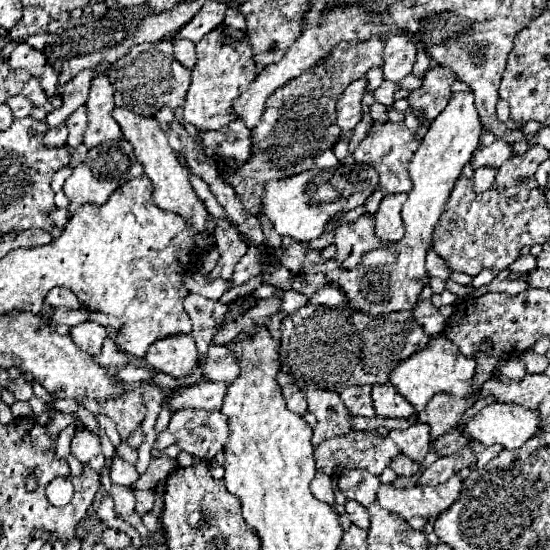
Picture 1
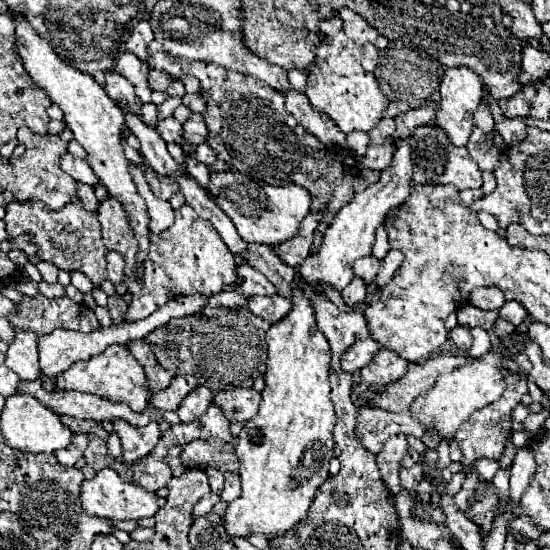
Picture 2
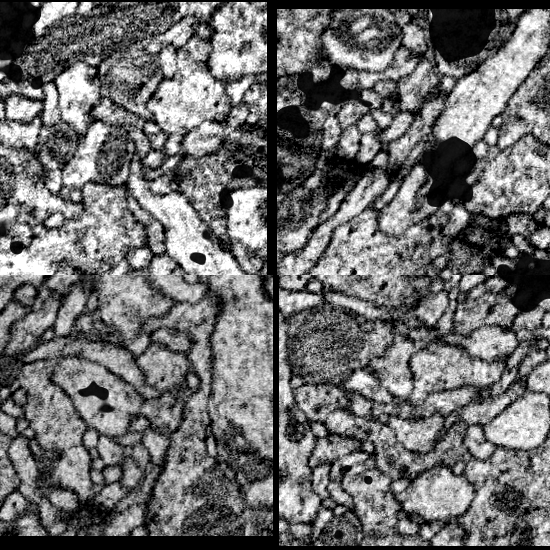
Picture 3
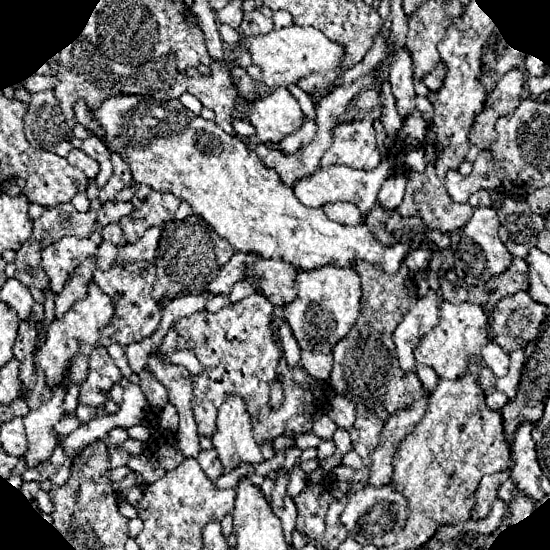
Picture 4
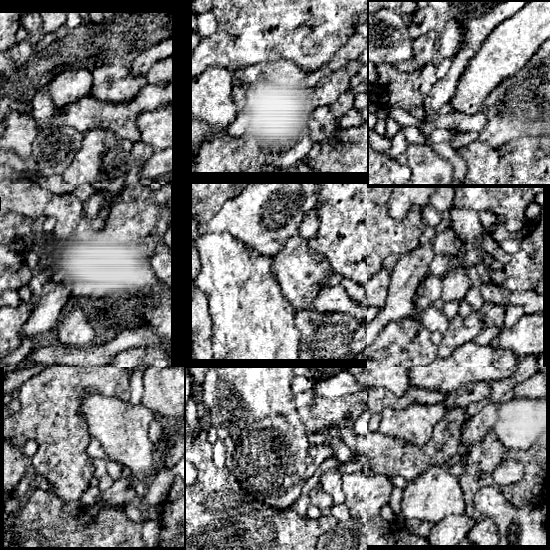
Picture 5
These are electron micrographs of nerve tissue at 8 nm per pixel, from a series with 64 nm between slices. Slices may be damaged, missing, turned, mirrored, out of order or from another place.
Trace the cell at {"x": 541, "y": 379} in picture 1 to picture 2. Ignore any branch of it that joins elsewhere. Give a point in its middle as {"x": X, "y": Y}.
{"x": 77, "y": 405}

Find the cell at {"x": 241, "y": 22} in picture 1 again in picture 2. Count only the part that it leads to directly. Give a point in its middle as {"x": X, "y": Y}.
{"x": 332, "y": 25}

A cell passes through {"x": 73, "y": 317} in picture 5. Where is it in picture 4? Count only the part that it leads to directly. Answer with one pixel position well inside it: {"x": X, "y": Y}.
{"x": 367, "y": 100}

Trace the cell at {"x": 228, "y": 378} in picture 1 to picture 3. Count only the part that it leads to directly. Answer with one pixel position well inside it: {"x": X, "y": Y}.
{"x": 176, "y": 341}

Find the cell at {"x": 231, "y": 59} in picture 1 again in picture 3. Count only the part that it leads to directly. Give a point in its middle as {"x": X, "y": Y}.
{"x": 193, "y": 96}

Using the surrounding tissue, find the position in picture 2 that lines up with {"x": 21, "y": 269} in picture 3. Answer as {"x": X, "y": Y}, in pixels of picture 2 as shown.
{"x": 519, "y": 268}

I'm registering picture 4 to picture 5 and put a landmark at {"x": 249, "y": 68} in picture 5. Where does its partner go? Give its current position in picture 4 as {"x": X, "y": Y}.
{"x": 435, "y": 391}

